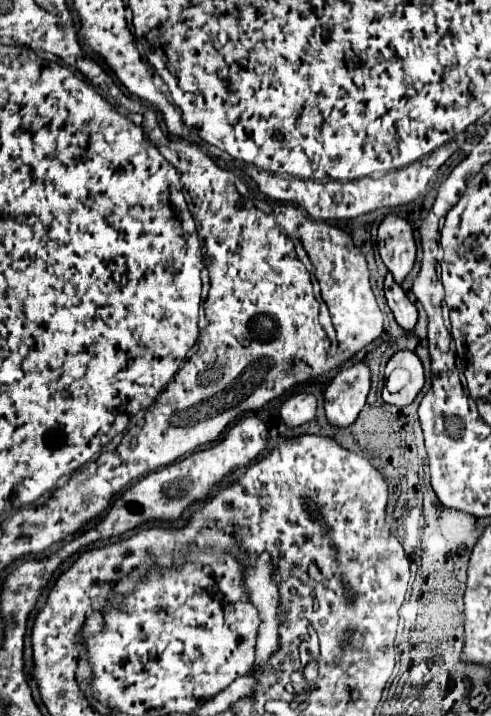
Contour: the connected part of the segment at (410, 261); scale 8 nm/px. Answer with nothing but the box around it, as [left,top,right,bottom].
[378,215,416,283]

